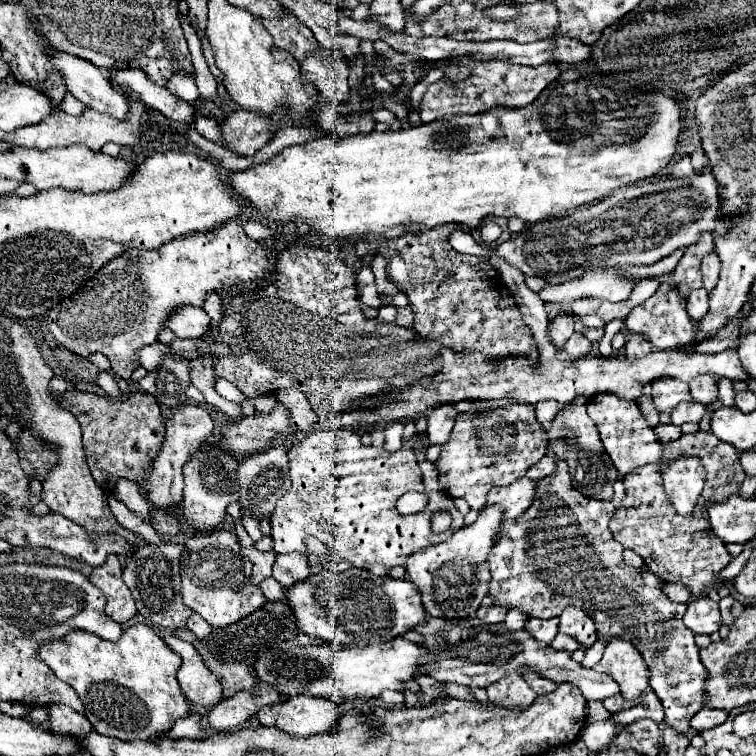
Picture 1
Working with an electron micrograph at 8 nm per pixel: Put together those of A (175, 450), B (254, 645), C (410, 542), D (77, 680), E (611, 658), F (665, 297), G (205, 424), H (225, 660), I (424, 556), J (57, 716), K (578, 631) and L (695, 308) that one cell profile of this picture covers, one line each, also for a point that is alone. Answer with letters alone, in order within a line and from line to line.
A G
B H
C
D
E
F
I
J
K
L

